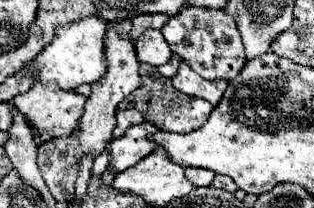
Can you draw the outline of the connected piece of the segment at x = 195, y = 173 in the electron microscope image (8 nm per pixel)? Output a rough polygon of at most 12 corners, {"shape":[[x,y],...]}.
{"shape":[[185,169],[185,175],[195,187],[209,187],[213,171]]}

